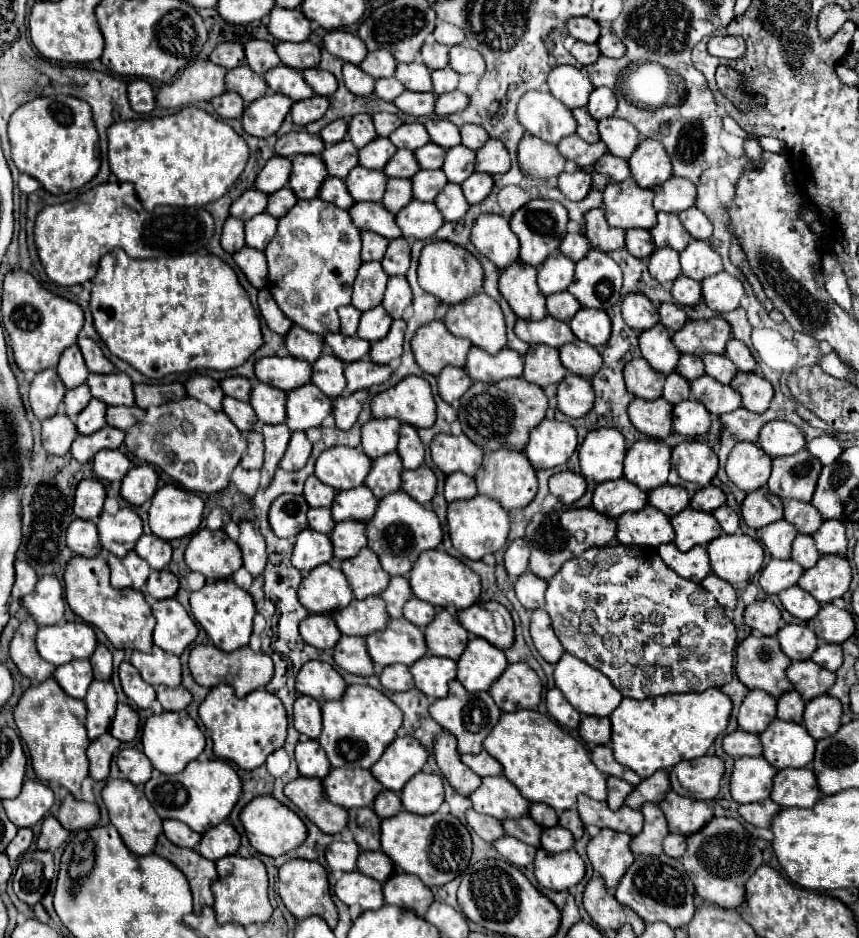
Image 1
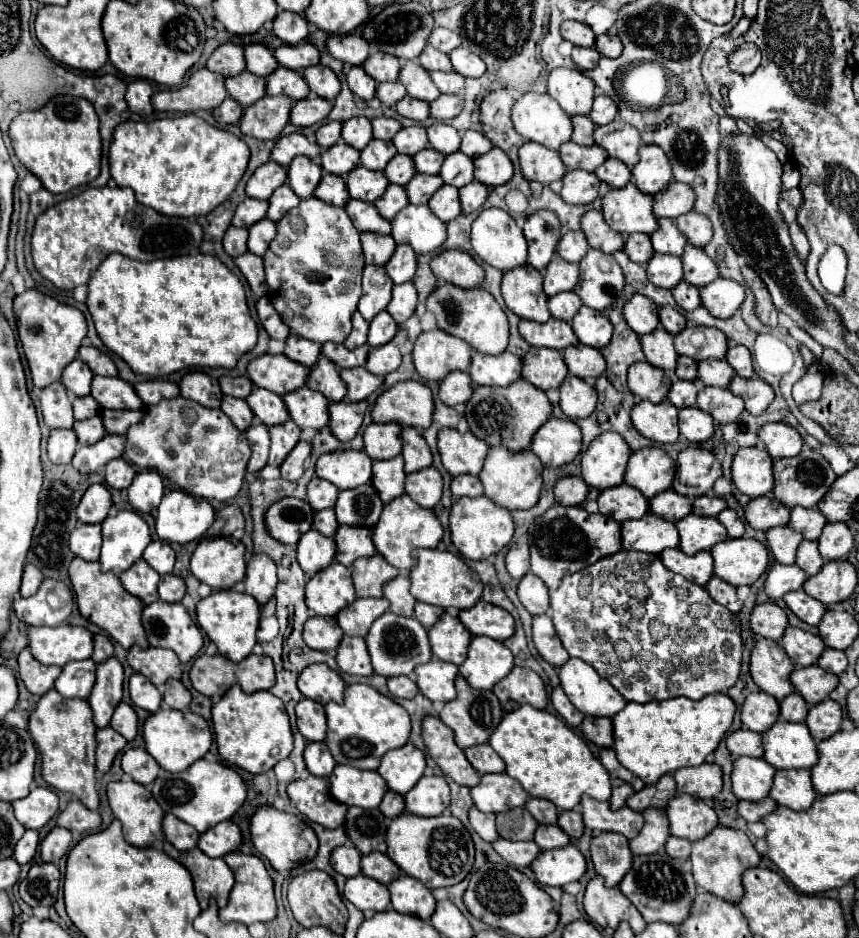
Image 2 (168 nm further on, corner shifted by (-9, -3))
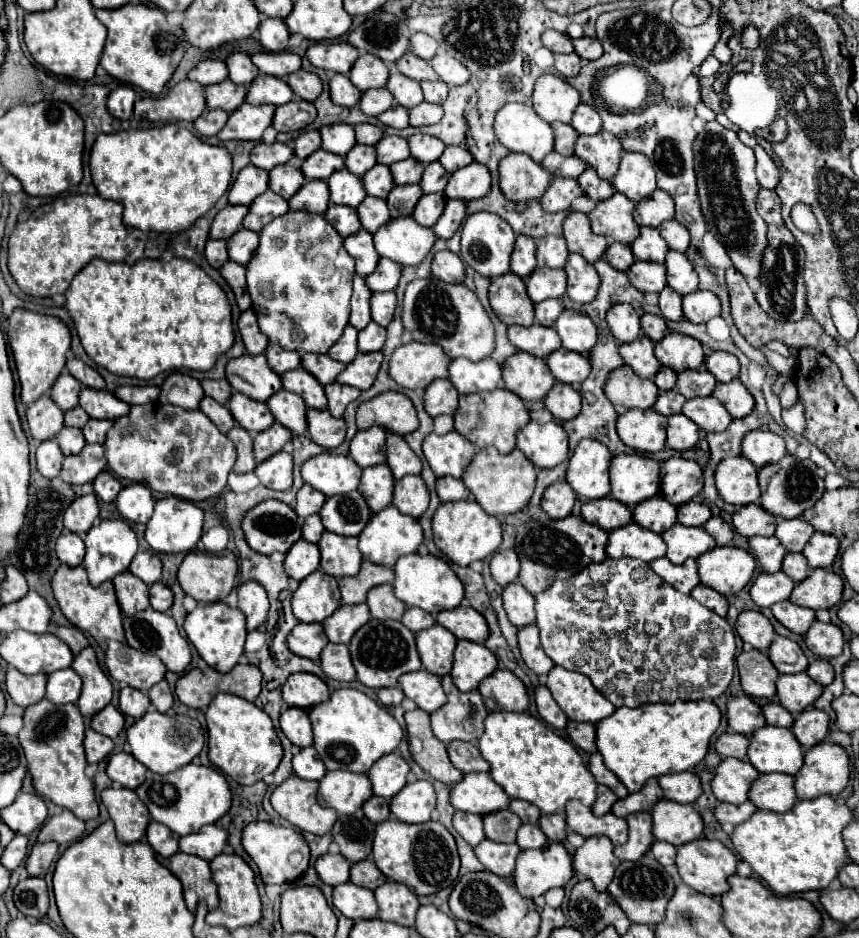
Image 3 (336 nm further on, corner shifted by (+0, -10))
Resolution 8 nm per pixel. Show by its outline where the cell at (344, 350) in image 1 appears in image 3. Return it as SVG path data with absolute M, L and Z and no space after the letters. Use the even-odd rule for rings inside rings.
M304 353L302 355L302 367L310 371L318 381L336 381L336 377L344 371L344 363L330 359L328 355L314 355L314 353Z

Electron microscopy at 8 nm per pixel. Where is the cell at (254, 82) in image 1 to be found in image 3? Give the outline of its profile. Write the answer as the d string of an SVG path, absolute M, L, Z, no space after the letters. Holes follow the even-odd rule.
M230 79L216 85L208 85L206 87L208 109L224 109L226 113L232 113L244 103L246 93L248 91L244 85L236 85Z

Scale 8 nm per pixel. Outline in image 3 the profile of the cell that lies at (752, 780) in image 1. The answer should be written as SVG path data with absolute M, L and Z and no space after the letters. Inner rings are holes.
M728 757L716 769L716 777L712 779L712 791L718 801L734 805L744 803L748 801L748 791L758 775L760 773L752 767L752 763Z

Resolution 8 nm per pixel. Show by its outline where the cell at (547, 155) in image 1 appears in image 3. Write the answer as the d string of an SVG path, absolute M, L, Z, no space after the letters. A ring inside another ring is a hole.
M508 153L500 161L500 189L510 201L540 199L550 183L552 175L524 153Z

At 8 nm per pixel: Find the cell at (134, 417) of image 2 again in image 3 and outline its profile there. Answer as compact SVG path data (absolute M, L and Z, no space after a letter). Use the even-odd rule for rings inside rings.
M90 419L88 425L84 425L84 429L82 429L86 443L104 443L106 433L110 431L112 425L114 425L112 419Z

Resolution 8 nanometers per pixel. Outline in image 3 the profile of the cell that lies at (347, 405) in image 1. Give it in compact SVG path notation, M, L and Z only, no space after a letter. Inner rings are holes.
M308 409L306 413L308 419L308 433L312 441L316 441L324 449L334 449L340 447L344 437L346 437L346 421L332 417L326 409Z

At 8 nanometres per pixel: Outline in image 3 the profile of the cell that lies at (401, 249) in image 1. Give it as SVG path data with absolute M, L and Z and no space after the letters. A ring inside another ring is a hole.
M380 259L378 267L372 275L366 277L366 285L376 291L394 291L402 275L402 265L390 259Z

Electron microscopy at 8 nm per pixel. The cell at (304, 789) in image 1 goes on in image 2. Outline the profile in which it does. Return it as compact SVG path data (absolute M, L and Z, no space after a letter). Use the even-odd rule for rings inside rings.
M299 778L287 786L287 796L295 808L315 824L321 824L325 828L339 828L345 820L347 806L333 800L329 794L327 778Z

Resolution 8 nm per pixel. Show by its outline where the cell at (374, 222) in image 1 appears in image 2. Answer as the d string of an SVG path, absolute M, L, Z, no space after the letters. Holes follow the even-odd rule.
M351 200L345 204L345 212L353 220L353 226L359 232L377 232L377 234L391 234L391 222L381 218L381 214L375 210L371 202Z

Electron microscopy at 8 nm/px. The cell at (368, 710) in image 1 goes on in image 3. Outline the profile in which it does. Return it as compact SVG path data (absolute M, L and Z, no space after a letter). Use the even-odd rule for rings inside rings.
M336 689L326 703L310 709L310 721L314 729L314 747L328 769L346 769L354 773L368 773L368 769L382 757L392 753L402 741L402 729L398 721L388 713L386 707L378 705L374 699L358 689Z

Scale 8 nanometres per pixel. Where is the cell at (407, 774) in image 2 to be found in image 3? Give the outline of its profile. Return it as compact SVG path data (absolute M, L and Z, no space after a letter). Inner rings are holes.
M388 753L380 757L368 771L374 795L392 799L408 783L408 773L410 773L410 765L406 763L404 757L396 753Z

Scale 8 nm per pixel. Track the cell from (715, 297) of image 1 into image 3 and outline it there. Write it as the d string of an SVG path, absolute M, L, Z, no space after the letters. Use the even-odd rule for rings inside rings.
M694 291L682 299L684 317L692 323L708 323L720 315L720 299L710 291Z

